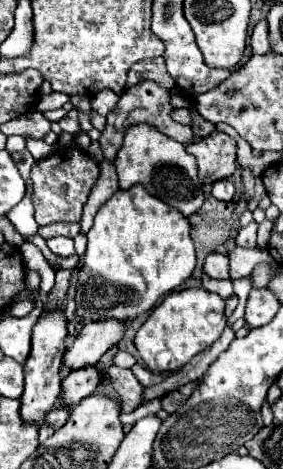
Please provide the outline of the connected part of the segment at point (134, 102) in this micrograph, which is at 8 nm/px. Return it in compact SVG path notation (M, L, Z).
M145 81L145 83L137 83L137 87L131 87L129 91L121 93L119 97L119 103L117 107L107 115L107 125L105 129L101 131L101 137L99 137L99 143L101 143L101 149L103 149L103 155L107 161L113 163L115 159L115 153L119 151L121 143L123 143L123 133L125 133L125 127L127 125L139 125L139 123L147 123L151 127L155 127L157 131L165 133L167 137L187 145L193 141L193 131L181 123L175 123L171 121L171 103L169 103L169 91L157 87L157 83L153 81Z

